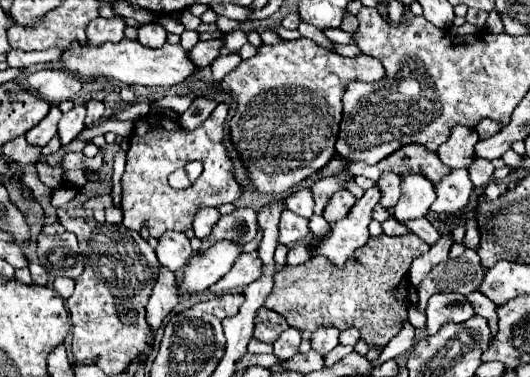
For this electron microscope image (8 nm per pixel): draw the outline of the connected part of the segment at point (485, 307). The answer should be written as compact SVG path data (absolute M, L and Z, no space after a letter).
M472 292L472 294L470 294L470 300L472 300L474 308L476 308L476 314L486 316L491 329L492 337L494 337L498 331L496 304L494 304L488 296L484 296L482 292Z

